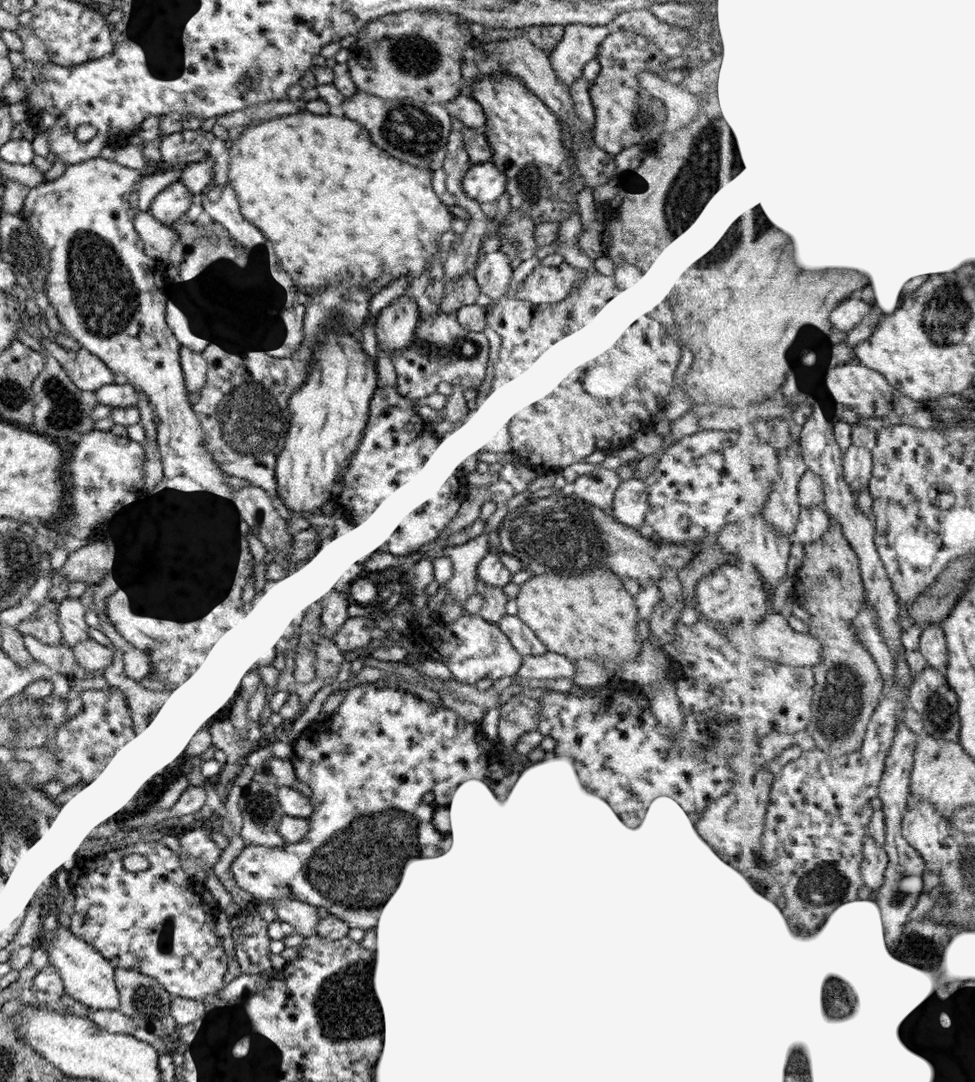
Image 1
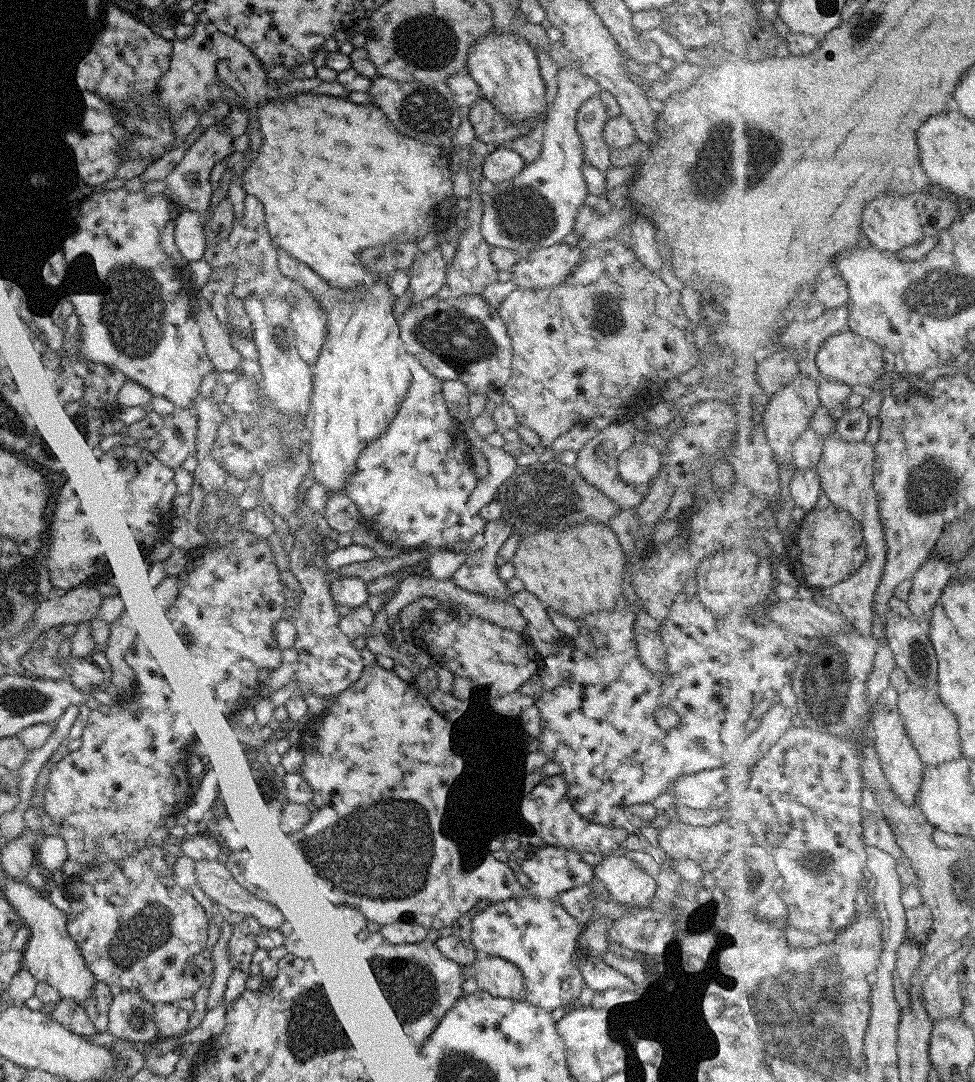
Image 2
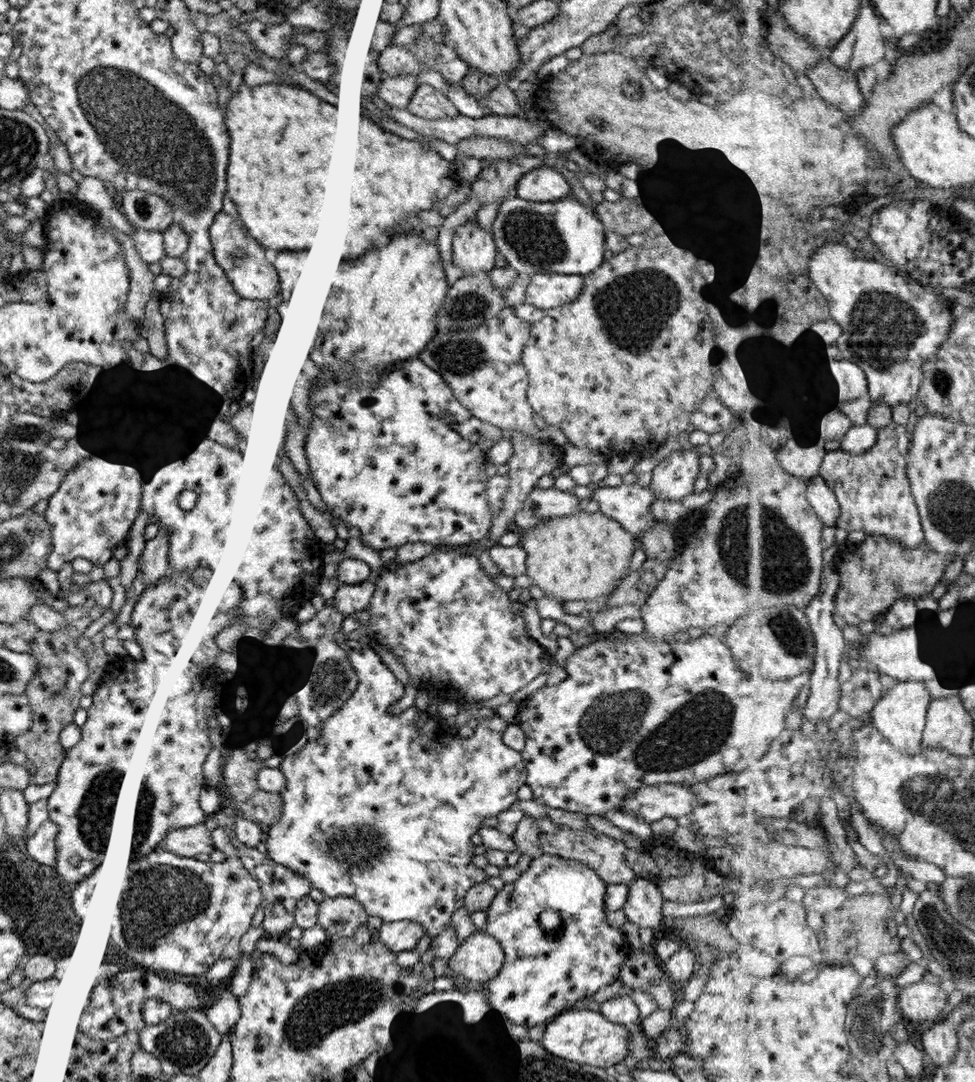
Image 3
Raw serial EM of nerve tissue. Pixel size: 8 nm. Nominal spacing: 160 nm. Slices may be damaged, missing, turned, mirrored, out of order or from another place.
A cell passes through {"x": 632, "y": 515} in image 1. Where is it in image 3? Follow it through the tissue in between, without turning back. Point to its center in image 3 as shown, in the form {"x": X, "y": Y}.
{"x": 674, "y": 478}

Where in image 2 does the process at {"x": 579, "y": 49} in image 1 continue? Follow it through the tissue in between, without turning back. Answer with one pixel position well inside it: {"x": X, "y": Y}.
{"x": 534, "y": 211}

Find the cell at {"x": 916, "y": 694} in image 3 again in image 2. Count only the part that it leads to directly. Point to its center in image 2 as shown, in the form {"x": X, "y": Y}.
{"x": 901, "y": 763}

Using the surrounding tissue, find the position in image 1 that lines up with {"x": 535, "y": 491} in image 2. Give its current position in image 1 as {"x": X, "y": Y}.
{"x": 540, "y": 520}

